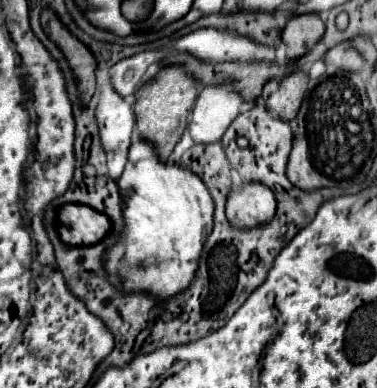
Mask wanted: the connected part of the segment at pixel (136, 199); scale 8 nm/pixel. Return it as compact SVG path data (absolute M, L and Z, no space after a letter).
M138 140L130 146L128 164L118 178L118 190L124 200L124 244L126 244L126 272L122 280L124 292L148 292L150 296L156 296L160 300L168 300L168 296L176 296L176 292L184 292L188 284L192 282L192 276L196 274L200 252L204 246L204 240L212 232L212 218L214 218L214 202L204 186L204 182L192 174L190 170L180 168L178 164L164 164L156 156L150 142Z

